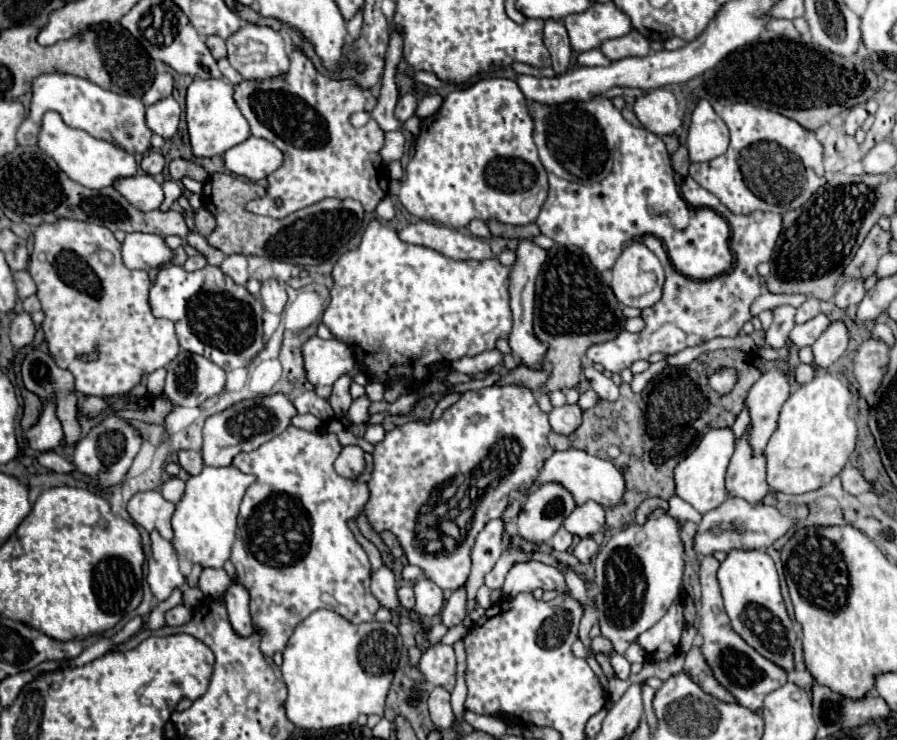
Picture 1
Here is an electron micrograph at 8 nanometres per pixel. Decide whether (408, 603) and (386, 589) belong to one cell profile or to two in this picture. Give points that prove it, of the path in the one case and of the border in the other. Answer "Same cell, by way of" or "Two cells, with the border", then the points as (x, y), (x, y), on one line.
Two cells, with the border (399, 586), (397, 589), (397, 597), (400, 601), (401, 608)

